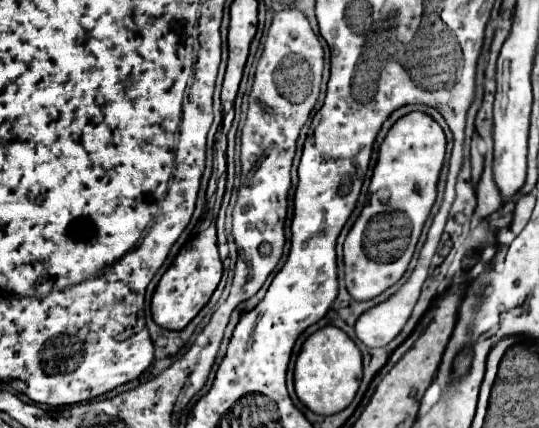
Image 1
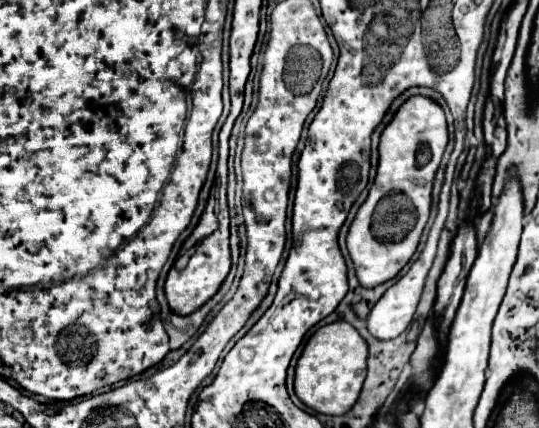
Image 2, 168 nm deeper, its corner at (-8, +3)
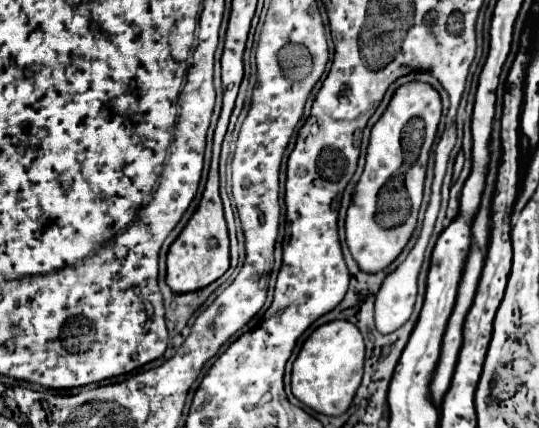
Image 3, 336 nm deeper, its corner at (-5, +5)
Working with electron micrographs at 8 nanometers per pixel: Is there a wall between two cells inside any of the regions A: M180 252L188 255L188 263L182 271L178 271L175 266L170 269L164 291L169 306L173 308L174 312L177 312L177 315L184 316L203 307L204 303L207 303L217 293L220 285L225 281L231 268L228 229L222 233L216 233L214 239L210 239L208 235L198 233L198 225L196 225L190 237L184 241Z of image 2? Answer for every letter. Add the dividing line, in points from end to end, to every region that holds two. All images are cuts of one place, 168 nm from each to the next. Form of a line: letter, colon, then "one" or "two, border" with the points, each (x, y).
A: one

